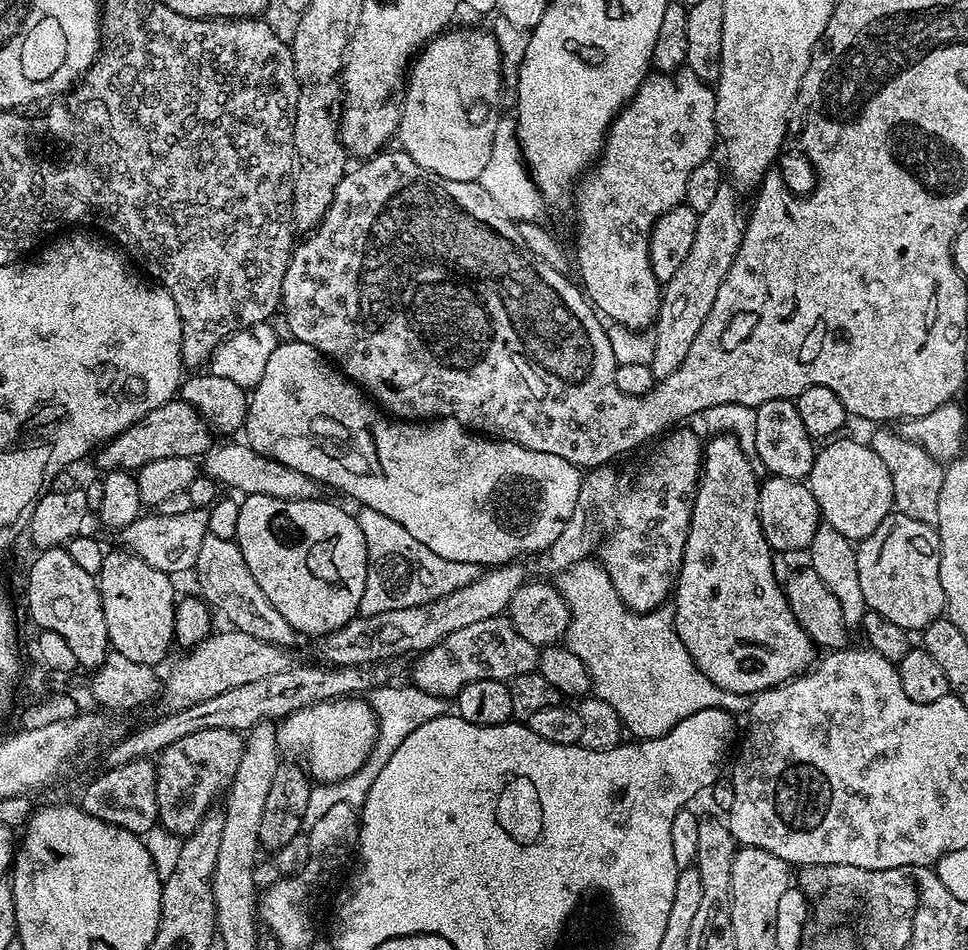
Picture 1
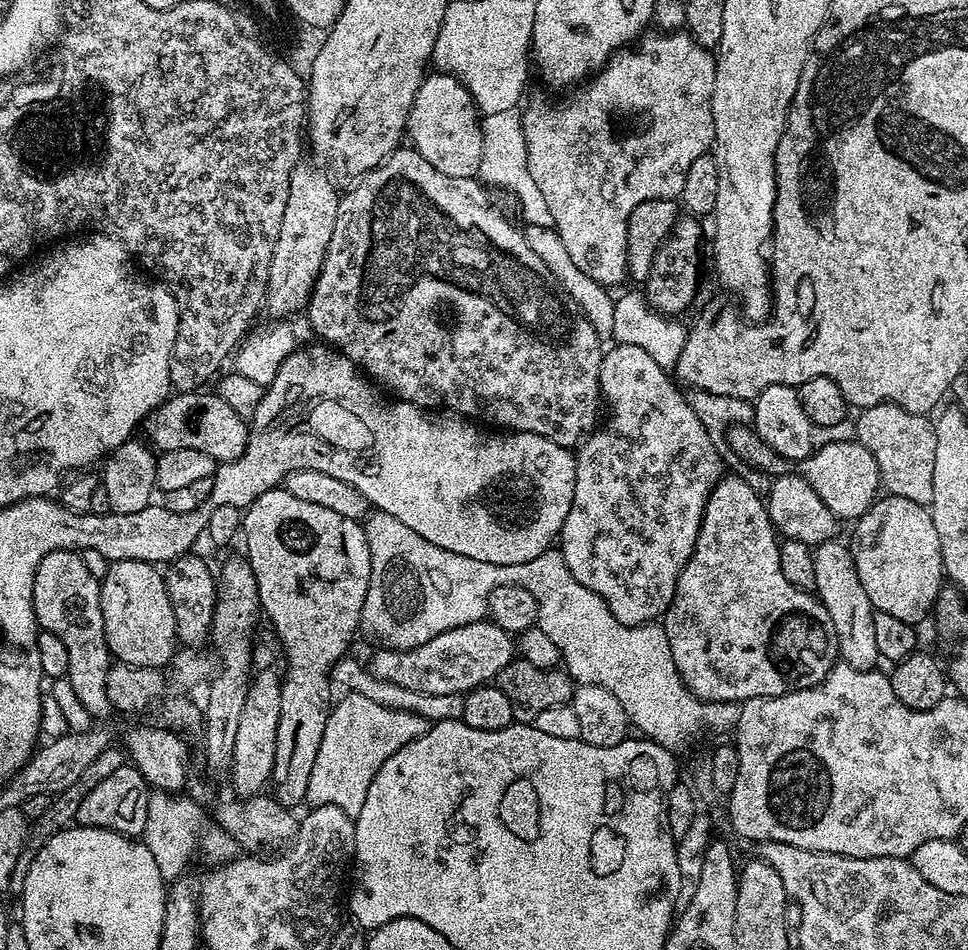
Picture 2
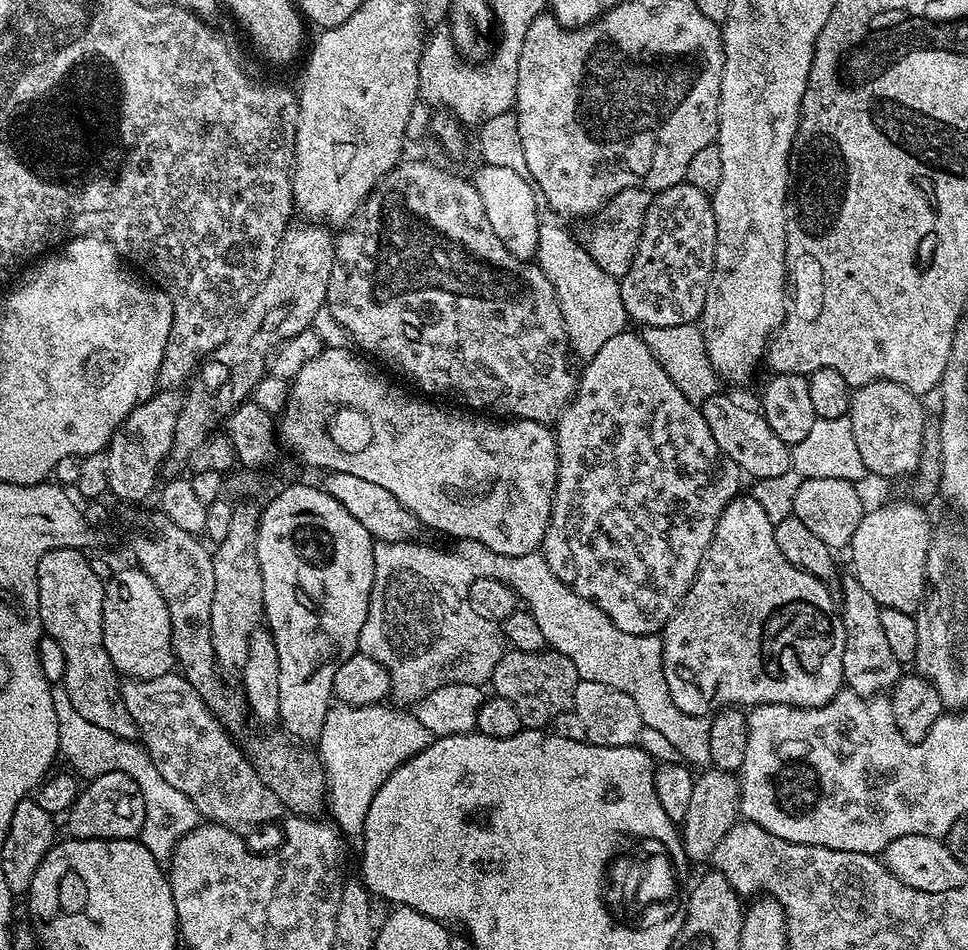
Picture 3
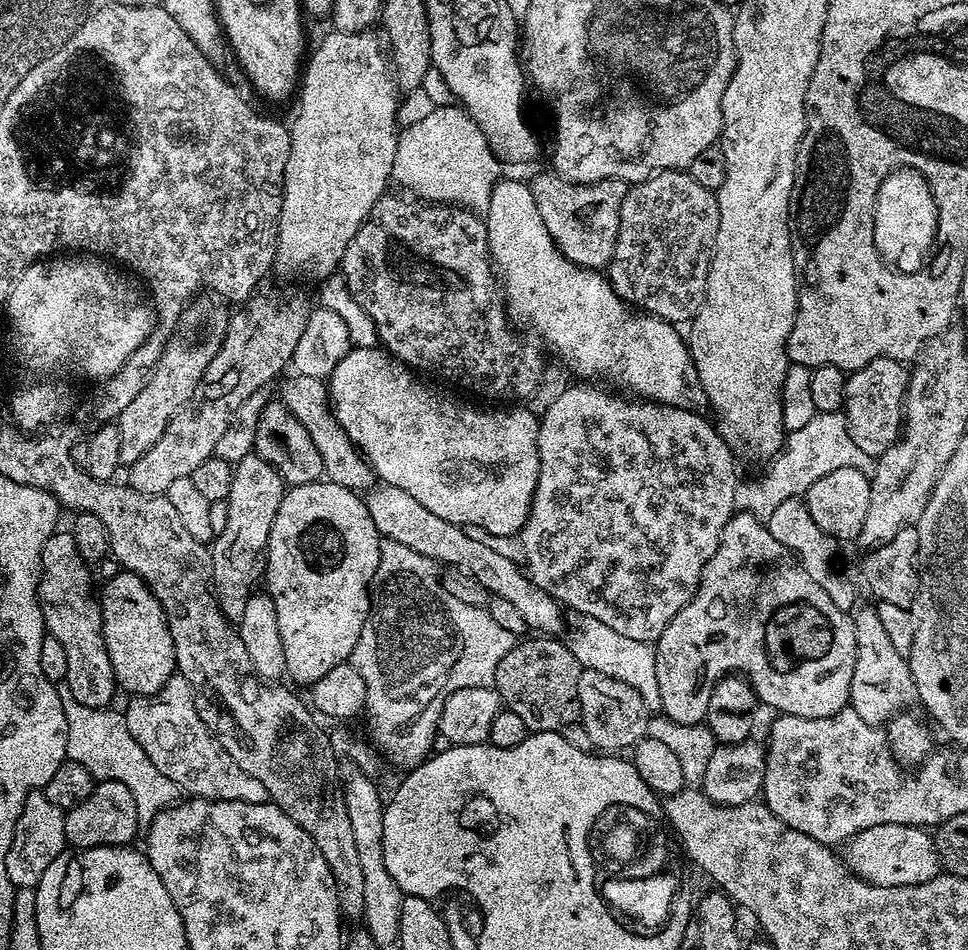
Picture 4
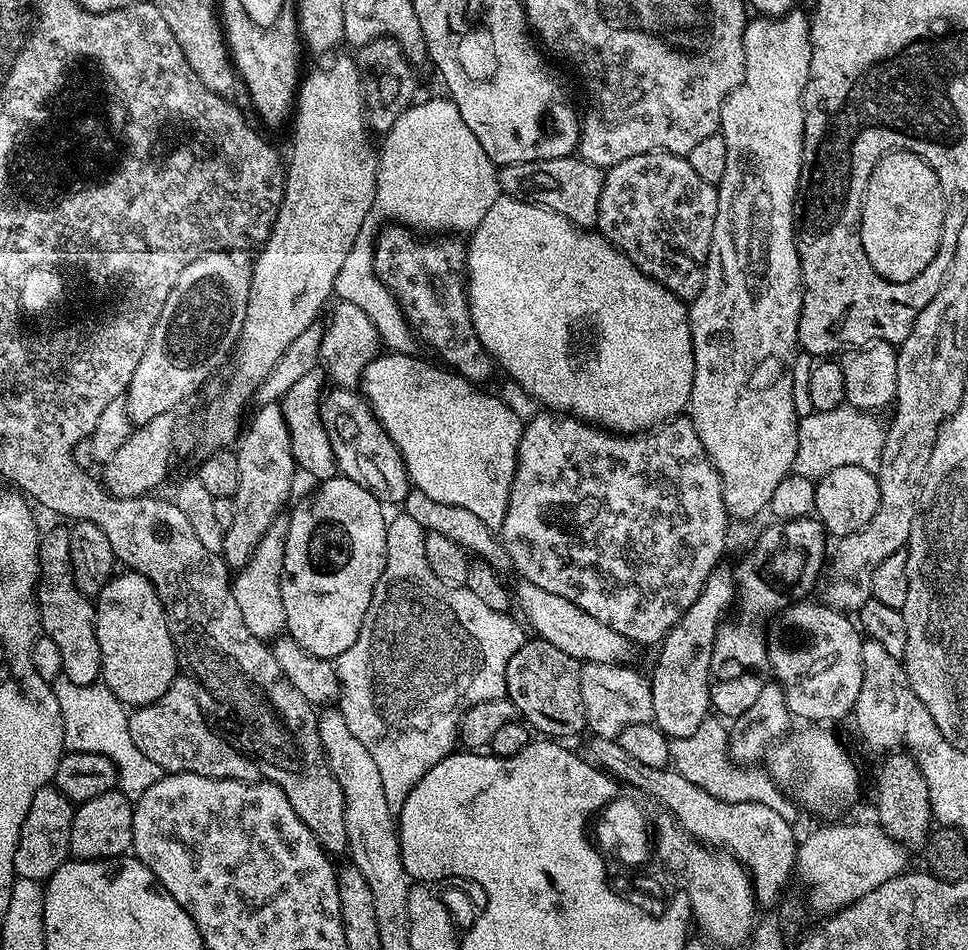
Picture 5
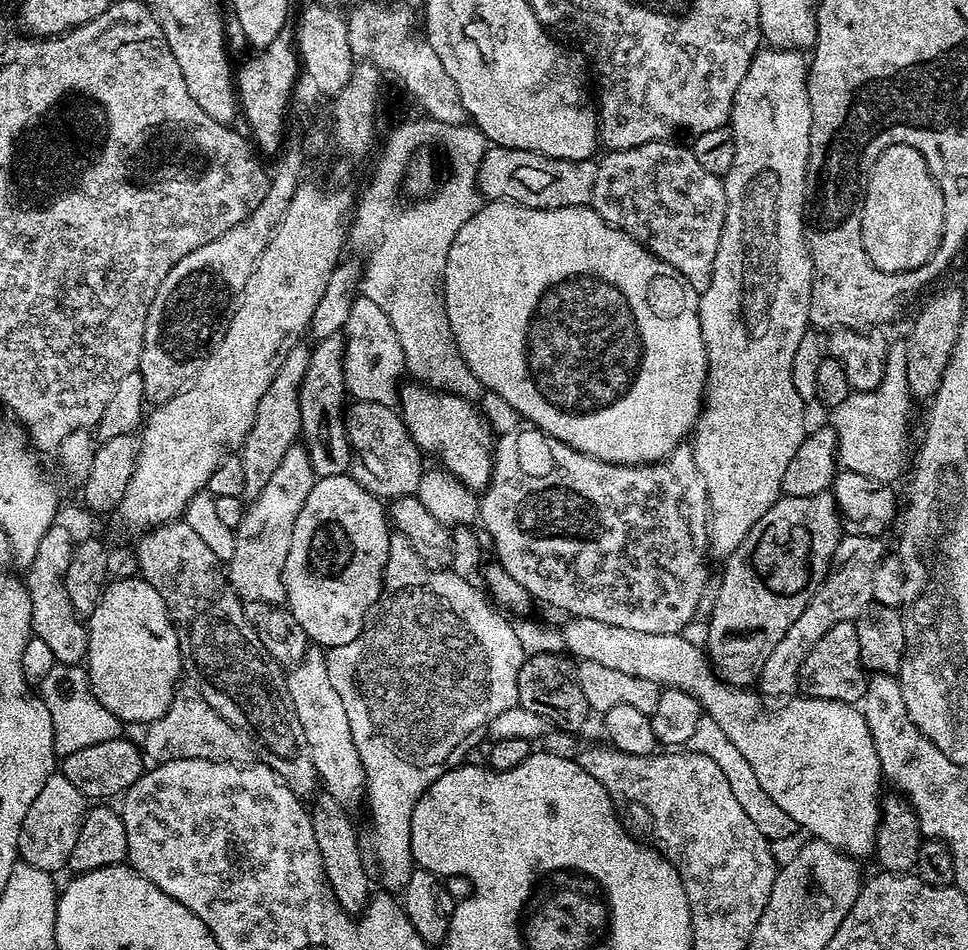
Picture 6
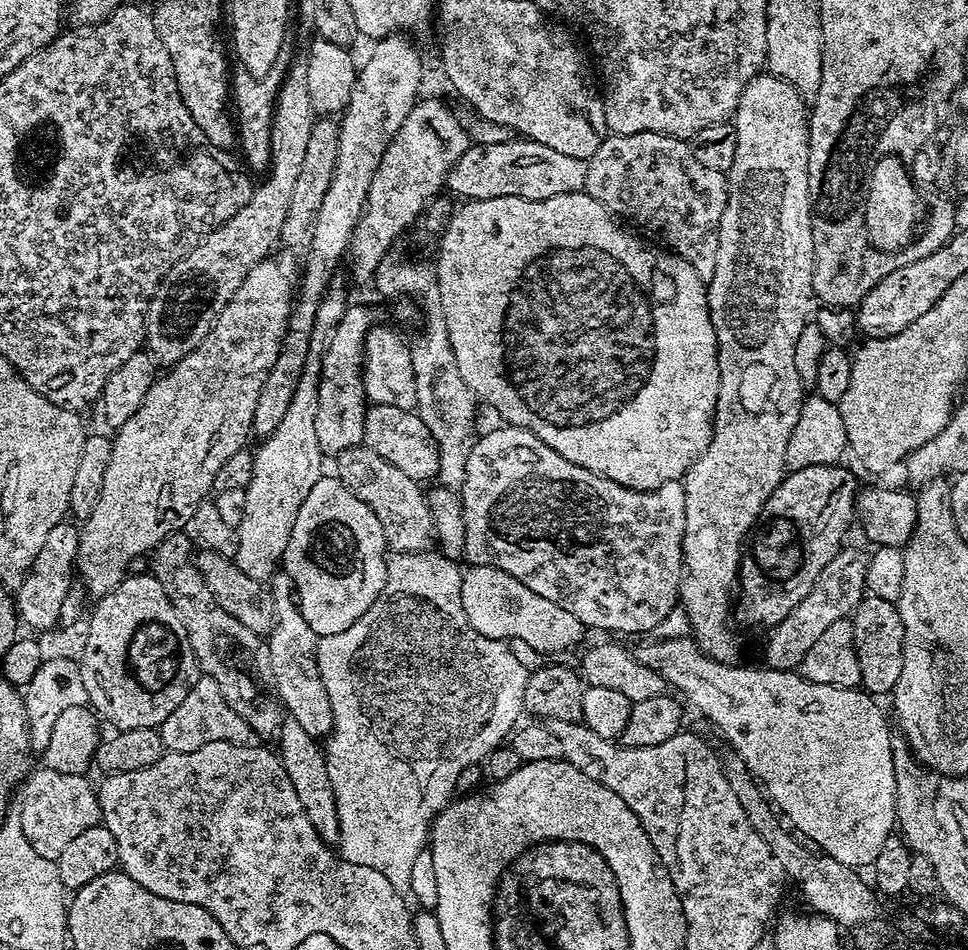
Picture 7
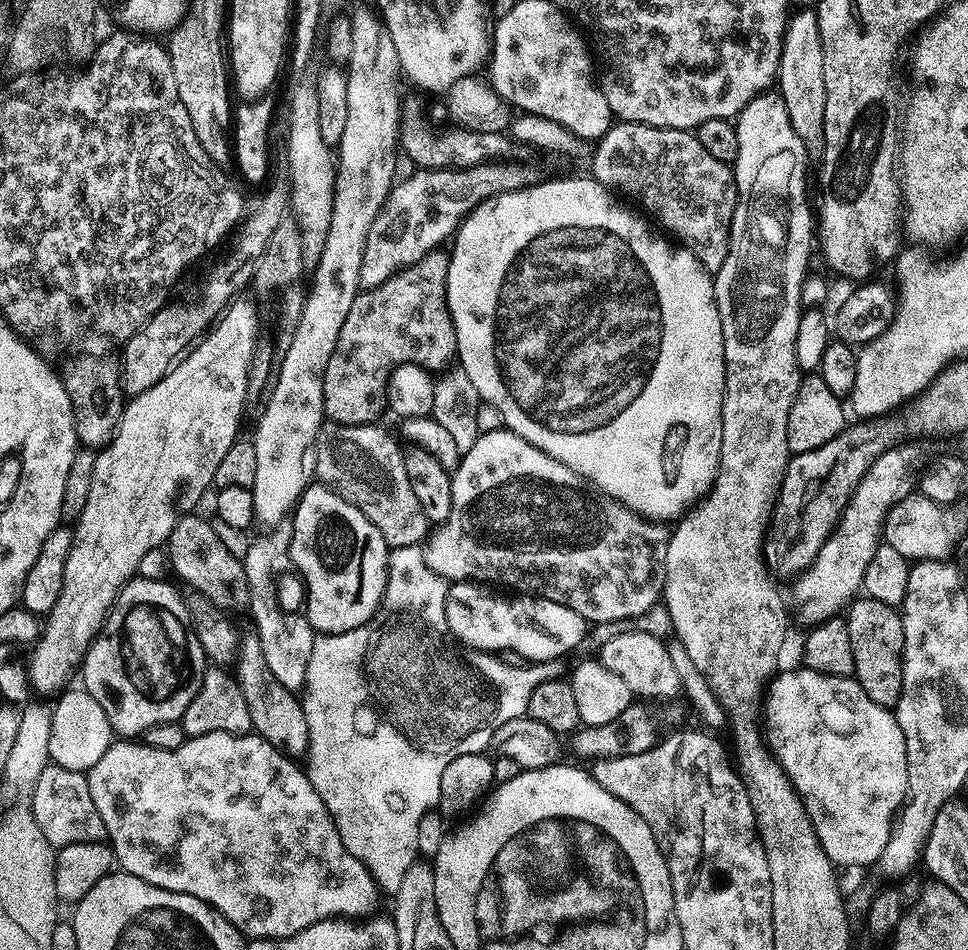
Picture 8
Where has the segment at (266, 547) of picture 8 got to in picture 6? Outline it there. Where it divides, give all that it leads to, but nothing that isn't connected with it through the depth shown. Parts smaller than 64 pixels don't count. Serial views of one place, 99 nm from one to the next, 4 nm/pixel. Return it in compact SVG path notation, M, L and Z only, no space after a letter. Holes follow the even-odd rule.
M319 646L306 647L304 657L291 665L286 679L294 714L298 714L302 730L306 730L306 742L310 746L319 783L323 787L325 784L328 787L325 788L327 795L333 796L340 804L353 806L352 804L358 803L359 800L361 803L364 767L358 758L358 746L354 746L354 734L350 734L350 718L346 718L342 698L338 698L338 690L334 690L328 677L328 657L325 649Z

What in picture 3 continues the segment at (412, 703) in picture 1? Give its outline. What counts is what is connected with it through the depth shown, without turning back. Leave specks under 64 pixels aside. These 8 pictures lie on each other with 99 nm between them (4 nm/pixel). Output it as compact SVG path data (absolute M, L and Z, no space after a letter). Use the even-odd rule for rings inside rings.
M339 703L331 705L323 719L322 732L316 741L316 753L327 778L326 804L343 835L363 835L366 815L369 814L374 794L398 766L416 756L436 739L414 715L388 706L371 704L352 707Z

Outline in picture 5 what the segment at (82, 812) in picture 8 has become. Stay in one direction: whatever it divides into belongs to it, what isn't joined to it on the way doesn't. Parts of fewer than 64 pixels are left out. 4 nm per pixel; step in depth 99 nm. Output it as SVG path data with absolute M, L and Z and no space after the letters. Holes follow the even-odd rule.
M56 787L40 788L30 802L26 822L22 822L14 850L14 870L21 880L46 882L70 856L70 826L74 804Z

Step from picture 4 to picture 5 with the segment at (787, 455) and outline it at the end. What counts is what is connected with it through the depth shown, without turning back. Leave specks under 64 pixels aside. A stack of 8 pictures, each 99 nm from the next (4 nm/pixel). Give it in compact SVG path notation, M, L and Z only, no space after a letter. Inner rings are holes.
M845 406L813 412L799 417L798 450L794 472L797 476L819 478L838 466L862 466L862 470L874 472L880 469L884 449L885 421L871 411Z

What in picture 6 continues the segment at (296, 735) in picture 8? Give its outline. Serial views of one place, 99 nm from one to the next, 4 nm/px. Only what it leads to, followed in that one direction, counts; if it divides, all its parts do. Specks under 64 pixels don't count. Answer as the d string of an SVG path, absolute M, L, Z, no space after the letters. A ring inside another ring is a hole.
M320 794L315 797L316 805L311 805L310 815L314 826L314 838L318 841L318 854L322 854L322 866L324 867L324 879L328 882L328 891L334 894L334 898L340 903L340 909L347 912L349 916L356 918L367 909L370 899L368 892L368 872L364 869L366 856L360 853L362 840L356 837L356 828L352 825L352 820L348 817L349 809L345 805L338 803L333 796Z

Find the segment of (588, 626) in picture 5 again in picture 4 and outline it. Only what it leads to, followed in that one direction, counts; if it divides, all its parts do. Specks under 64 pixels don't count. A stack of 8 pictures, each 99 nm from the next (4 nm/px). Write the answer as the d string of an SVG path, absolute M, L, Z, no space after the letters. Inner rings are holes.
M376 486L367 493L366 503L370 518L374 518L374 526L383 539L402 542L412 550L418 550L418 554L435 560L437 565L457 568L478 578L489 594L511 602L518 614L526 618L529 629L537 628L540 634L560 634L563 630L566 612L560 601L536 585L517 561L502 558L502 554L488 549L483 542L470 538L461 525L446 522L446 518L438 518L438 514L430 514L430 510L426 510L426 506L422 506L422 502L417 502L412 495L406 494L406 490Z

